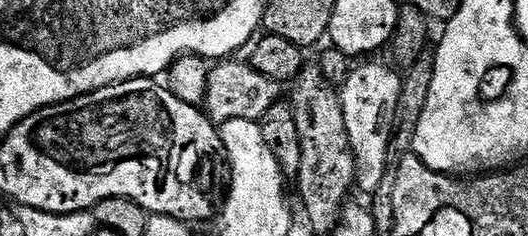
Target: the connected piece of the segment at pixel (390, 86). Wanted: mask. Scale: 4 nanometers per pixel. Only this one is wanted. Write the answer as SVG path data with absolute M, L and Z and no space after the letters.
M367 60L364 66L356 65L352 69L348 79L341 85L341 97L343 99L343 115L345 116L345 132L349 136L349 144L353 148L355 157L355 186L363 189L367 196L372 196L388 177L387 162L391 152L391 133L397 116L397 104L401 100L403 91L403 78L398 69L390 70L379 62Z

